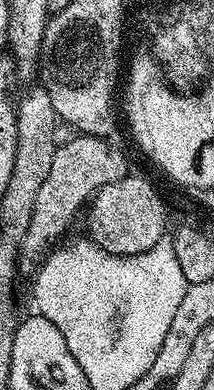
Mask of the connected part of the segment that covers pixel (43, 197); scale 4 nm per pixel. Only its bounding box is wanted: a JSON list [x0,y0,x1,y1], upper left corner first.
[18,133,129,268]

